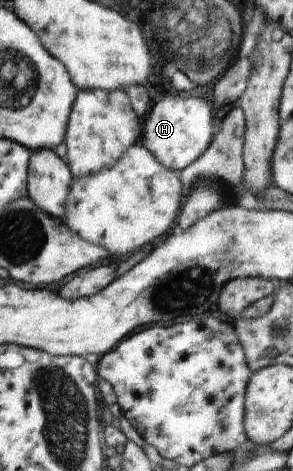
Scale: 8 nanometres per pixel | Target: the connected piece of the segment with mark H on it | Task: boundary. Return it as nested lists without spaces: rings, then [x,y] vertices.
[[[168,95],[152,106],[144,118],[142,145],[155,155],[165,168],[181,170],[200,157],[200,153],[211,145],[212,113],[210,105],[204,99],[190,95]]]

